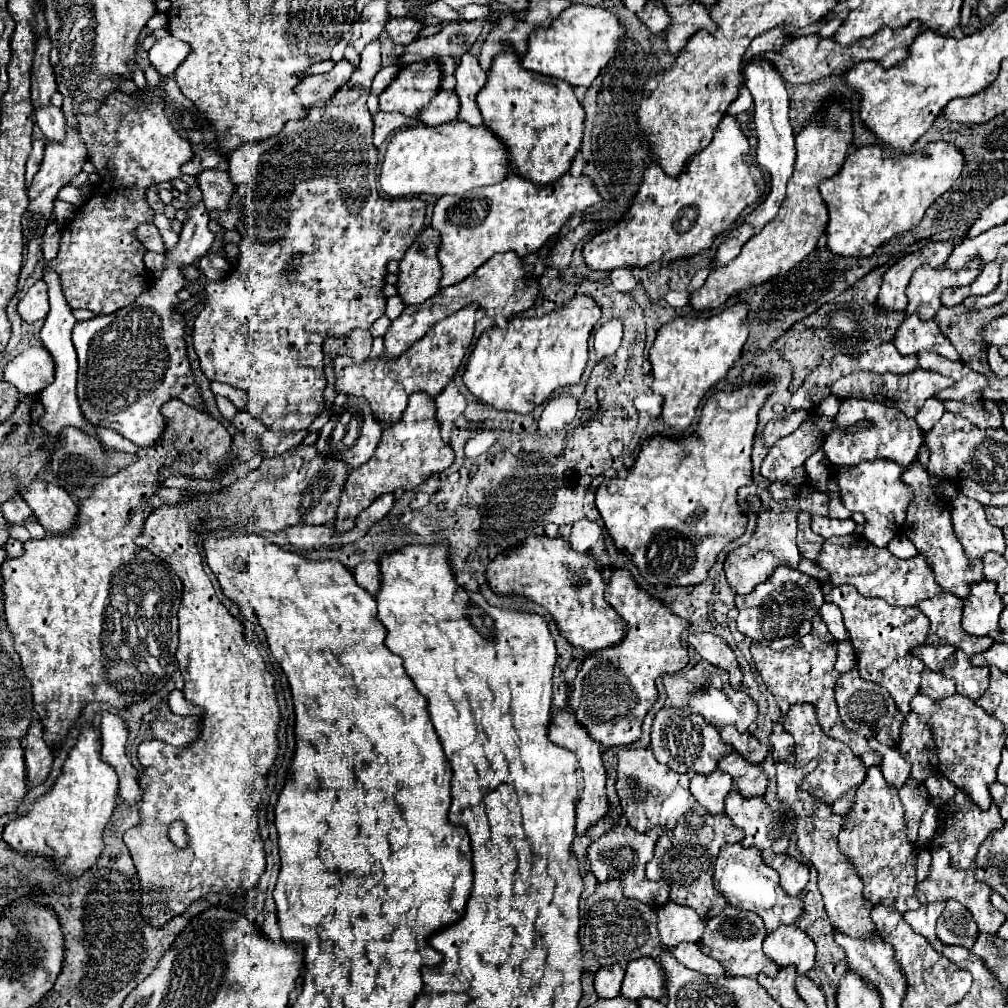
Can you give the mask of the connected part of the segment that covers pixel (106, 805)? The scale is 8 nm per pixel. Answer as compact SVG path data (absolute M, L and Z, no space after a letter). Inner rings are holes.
M85 722L51 790L37 798L25 816L15 818L5 826L3 840L17 852L51 856L63 872L79 876L97 862L103 850L101 834L115 810L115 802L117 774L101 758L101 730L93 722Z

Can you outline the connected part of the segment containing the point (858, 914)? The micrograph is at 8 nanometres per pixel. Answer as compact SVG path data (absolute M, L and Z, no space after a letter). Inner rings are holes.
M789 804L795 814L795 838L797 850L811 862L819 872L819 892L825 902L827 916L831 926L847 936L855 936L861 940L871 940L875 936L875 924L869 918L871 904L863 900L863 882L855 874L849 860L839 852L837 840L833 838L833 830L839 830L843 824L841 816L835 816L827 804Z

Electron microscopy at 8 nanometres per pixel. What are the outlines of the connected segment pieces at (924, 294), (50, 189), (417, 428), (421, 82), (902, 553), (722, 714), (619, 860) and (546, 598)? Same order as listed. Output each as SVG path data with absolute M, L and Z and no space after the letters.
M971 260L963 270L947 270L947 268L927 268L921 266L915 270L909 286L907 286L907 308L905 314L917 314L921 320L933 320L939 310L939 296L943 288L967 286L981 272L979 262Z
M65 126L65 138L61 142L47 142L45 144L45 158L41 162L39 172L33 178L29 192L29 208L27 208L27 216L23 216L23 234L25 240L31 240L33 236L43 236L47 224L51 222L51 214L53 214L53 200L59 192L61 186L69 184L73 176L77 176L83 170L83 164L87 162L87 148L81 142L81 134L77 128Z
M425 392L411 394L409 406L403 412L403 418L385 428L383 438L381 438L375 454L371 456L371 460L367 464L363 464L363 468L351 470L351 474L345 482L345 488L343 488L343 496L339 500L335 528L341 532L353 528L357 514L363 512L365 508L369 508L377 496L381 496L385 492L395 492L397 488L413 490L429 474L449 468L453 464L453 458L455 458L453 448L447 442L443 442L443 436L441 436L441 424L437 420L435 400L431 396L427 396Z
M437 58L407 64L379 96L379 108L383 112L399 112L407 118L417 118L439 92L439 70Z
M895 536L895 540L891 540L891 544L887 548L897 558L913 558L913 556L917 556L915 544L911 544L911 540L907 540L905 536Z
M705 660L695 664L685 674L663 676L663 686L665 686L667 700L671 706L675 706L679 710L689 710L689 712L701 714L705 718L705 722L715 728L723 728L727 724L733 724L739 732L747 732L749 724L753 724L757 720L755 700L749 694L745 694L743 690L735 690L729 684L727 672L723 672L721 668L717 668Z
M617 824L611 830L607 830L599 840L595 840L587 852L589 852L589 864L591 872L599 882L607 880L619 880L623 886L623 894L627 898L641 900L643 904L651 908L659 908L669 900L669 886L665 882L651 882L645 876L645 864L653 858L653 848L657 838L663 834L663 828L655 826L645 834L639 834L637 830L629 828L627 824Z
M529 536L521 546L499 554L487 566L487 582L497 594L521 594L549 610L559 632L585 652L595 652L623 640L627 622L603 598L605 582L589 550L577 552L563 536Z

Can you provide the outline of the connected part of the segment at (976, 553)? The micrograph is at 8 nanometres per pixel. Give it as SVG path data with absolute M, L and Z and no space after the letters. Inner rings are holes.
M959 492L953 502L949 502L949 512L953 518L955 536L963 544L969 560L981 560L987 552L1005 552L1003 532L985 520L985 508L979 502Z

